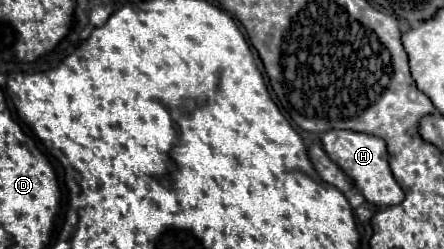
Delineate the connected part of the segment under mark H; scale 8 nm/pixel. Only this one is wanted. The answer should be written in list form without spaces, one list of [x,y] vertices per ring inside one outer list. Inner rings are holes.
[[[329,130],[323,136],[323,148],[329,154],[329,158],[335,164],[339,164],[339,168],[353,180],[355,190],[361,192],[367,202],[375,206],[391,206],[403,202],[405,194],[389,170],[387,148],[381,138],[353,132],[353,130]]]

